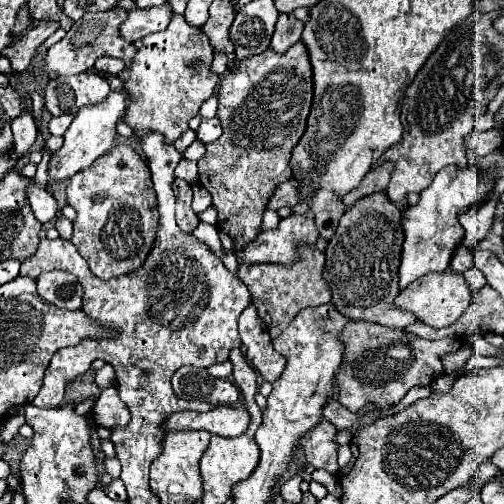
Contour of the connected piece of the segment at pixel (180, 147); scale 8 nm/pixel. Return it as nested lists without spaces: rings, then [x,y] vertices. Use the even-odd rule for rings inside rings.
[[[188,130],[188,132],[184,132],[184,134],[174,142],[174,148],[176,148],[180,154],[184,154],[184,150],[186,150],[194,140],[196,140],[196,132],[194,132],[194,130]]]

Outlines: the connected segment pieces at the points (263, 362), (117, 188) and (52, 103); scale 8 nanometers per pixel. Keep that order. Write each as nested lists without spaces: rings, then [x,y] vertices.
[[[254,304],[244,308],[244,312],[240,314],[238,328],[242,344],[248,348],[248,362],[252,362],[252,366],[262,374],[264,380],[272,382],[274,376],[284,370],[286,358],[282,358],[282,354],[272,348],[272,338],[266,330],[266,324],[258,316]]]
[[[126,144],[114,146],[102,158],[98,158],[88,170],[74,174],[66,188],[66,194],[68,194],[68,204],[78,212],[78,216],[74,220],[72,242],[78,248],[78,252],[82,254],[82,258],[88,262],[90,270],[98,278],[110,280],[114,276],[130,274],[146,262],[146,256],[154,248],[160,214],[158,214],[156,192],[152,188],[148,164],[140,158],[140,154],[136,150],[132,150]]]
[[[82,72],[78,76],[58,76],[58,78],[52,78],[46,86],[46,92],[44,92],[46,110],[52,116],[62,116],[62,114],[68,114],[68,112],[76,114],[86,104],[102,102],[108,92],[110,92],[110,84],[106,82],[104,76],[100,76],[96,72]]]

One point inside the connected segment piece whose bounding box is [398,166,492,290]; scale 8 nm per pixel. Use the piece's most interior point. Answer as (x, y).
(431, 227)

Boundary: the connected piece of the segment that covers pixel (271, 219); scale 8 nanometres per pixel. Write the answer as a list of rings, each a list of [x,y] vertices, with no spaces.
[[[266,210],[264,212],[264,218],[262,218],[262,224],[260,224],[260,230],[262,232],[264,230],[272,230],[272,228],[278,226],[278,222],[280,222],[280,216],[274,210]]]

